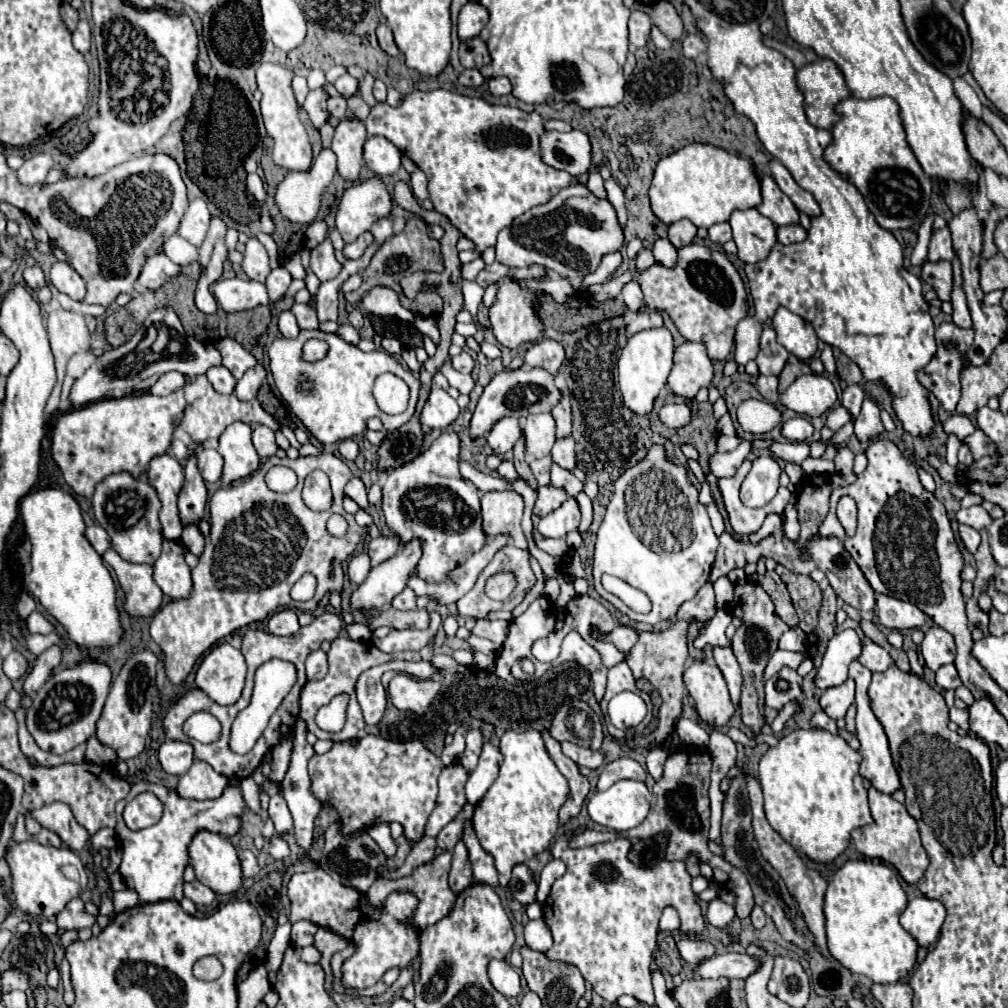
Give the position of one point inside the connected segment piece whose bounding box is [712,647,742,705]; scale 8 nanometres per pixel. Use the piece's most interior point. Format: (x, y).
(724, 656)

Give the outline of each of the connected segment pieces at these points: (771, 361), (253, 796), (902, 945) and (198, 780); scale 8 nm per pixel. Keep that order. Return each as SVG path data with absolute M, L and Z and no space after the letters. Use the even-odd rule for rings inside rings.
M766 325L762 331L762 337L760 337L760 353L756 357L760 373L778 377L782 373L788 357L790 357L790 353L782 345L776 343L774 329L770 325Z
M244 777L240 781L240 789L244 793L244 801L248 803L248 809L252 809L254 813L260 813L260 799L258 799L258 787L254 783L252 777Z
M846 861L828 883L824 895L824 915L826 915L830 955L836 957L852 973L864 975L874 983L896 983L906 979L912 967L916 965L916 953L918 953L918 941L898 923L906 903L908 903L906 893L898 883L896 873L888 865L884 865L882 861Z
M194 761L192 767L180 777L176 791L180 797L204 801L204 799L218 799L226 789L226 785L228 779L216 773L208 763Z

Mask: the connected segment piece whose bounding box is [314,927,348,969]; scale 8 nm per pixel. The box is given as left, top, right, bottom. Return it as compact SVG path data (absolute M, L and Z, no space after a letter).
M318 927L318 933L316 933L316 941L314 945L322 951L322 961L320 965L324 969L330 969L330 959L336 951L342 951L346 945L348 945L348 939L344 939L342 935L326 929L326 927Z

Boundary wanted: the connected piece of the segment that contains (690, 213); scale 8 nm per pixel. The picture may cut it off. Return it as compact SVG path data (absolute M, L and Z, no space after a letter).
M692 143L660 159L648 195L652 211L660 221L670 225L686 217L696 227L706 229L714 223L728 221L732 211L758 207L762 199L760 177L752 161L710 143Z

